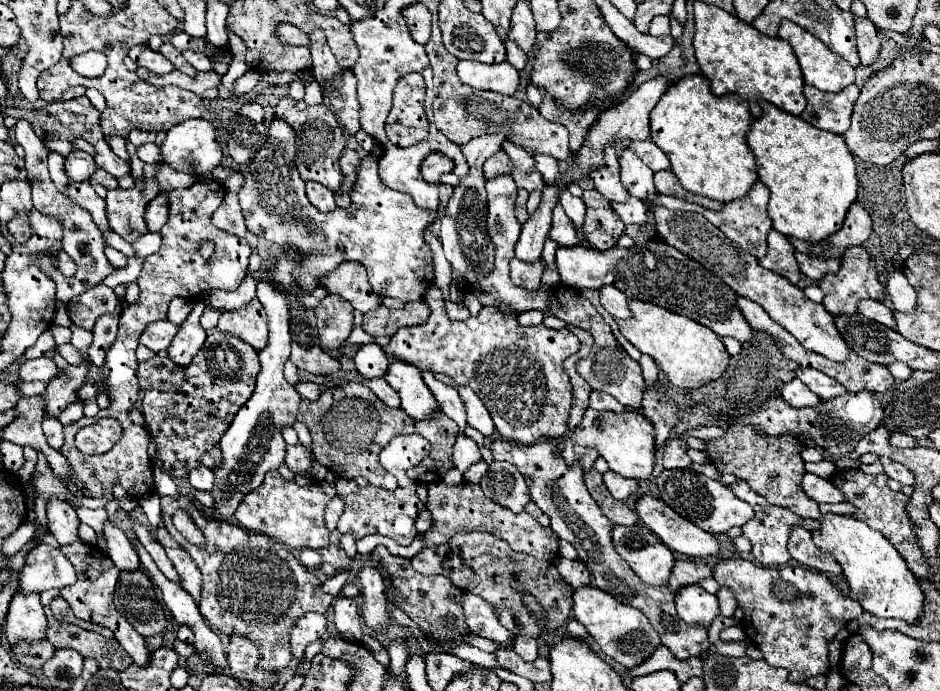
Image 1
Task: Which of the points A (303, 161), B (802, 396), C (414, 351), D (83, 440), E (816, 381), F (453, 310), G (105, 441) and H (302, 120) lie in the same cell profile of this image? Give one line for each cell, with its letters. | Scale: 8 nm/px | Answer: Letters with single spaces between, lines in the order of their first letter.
A H
B
C
D G
E
F

